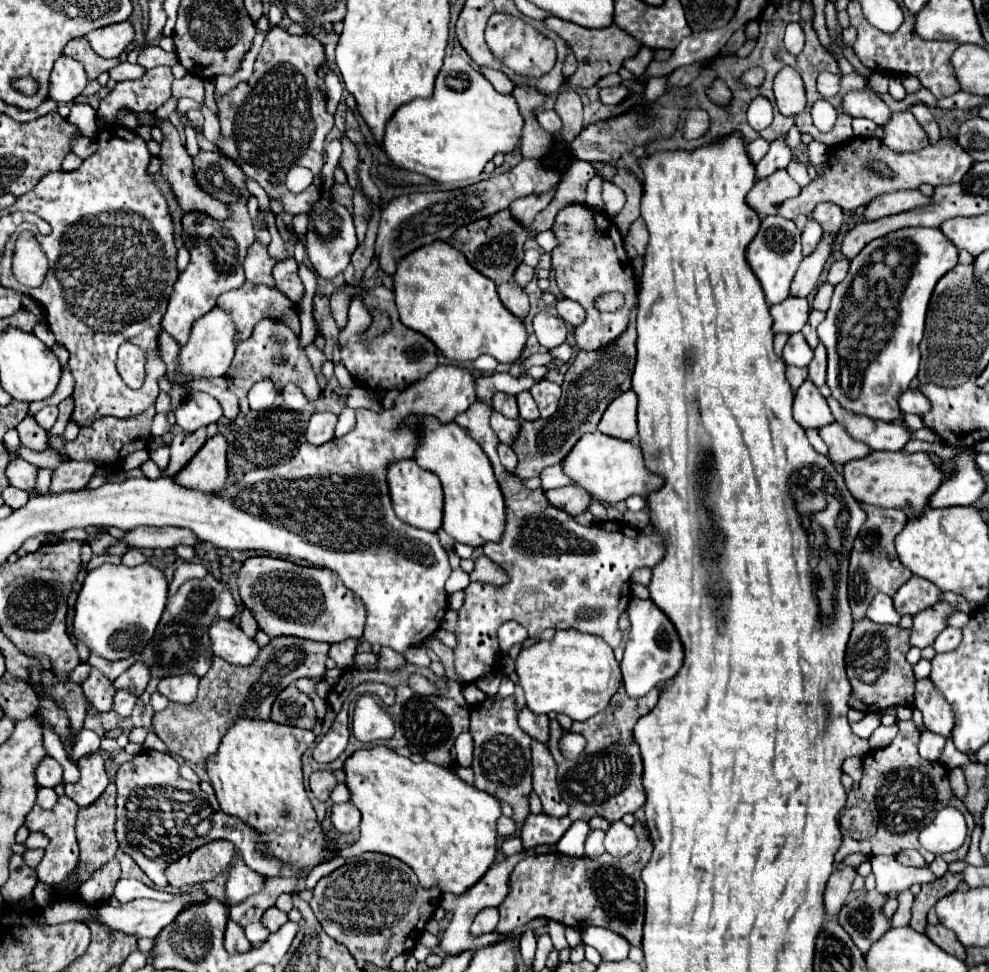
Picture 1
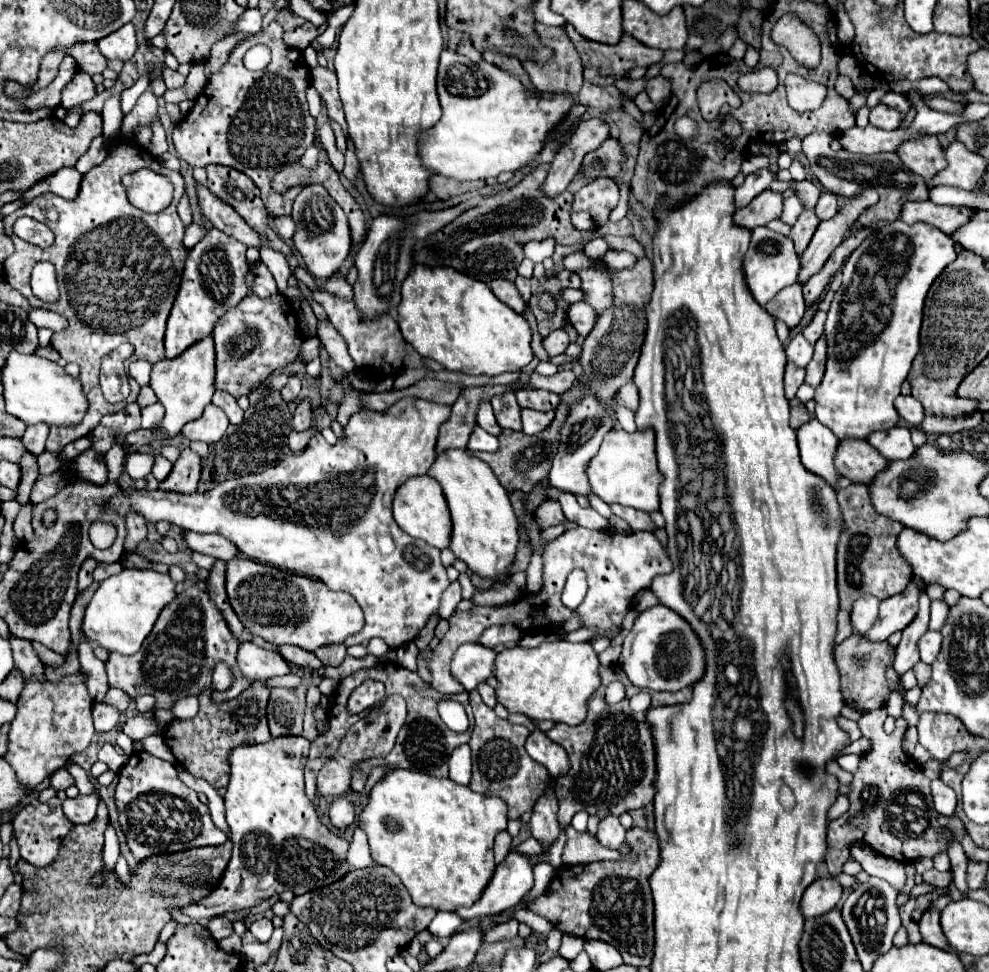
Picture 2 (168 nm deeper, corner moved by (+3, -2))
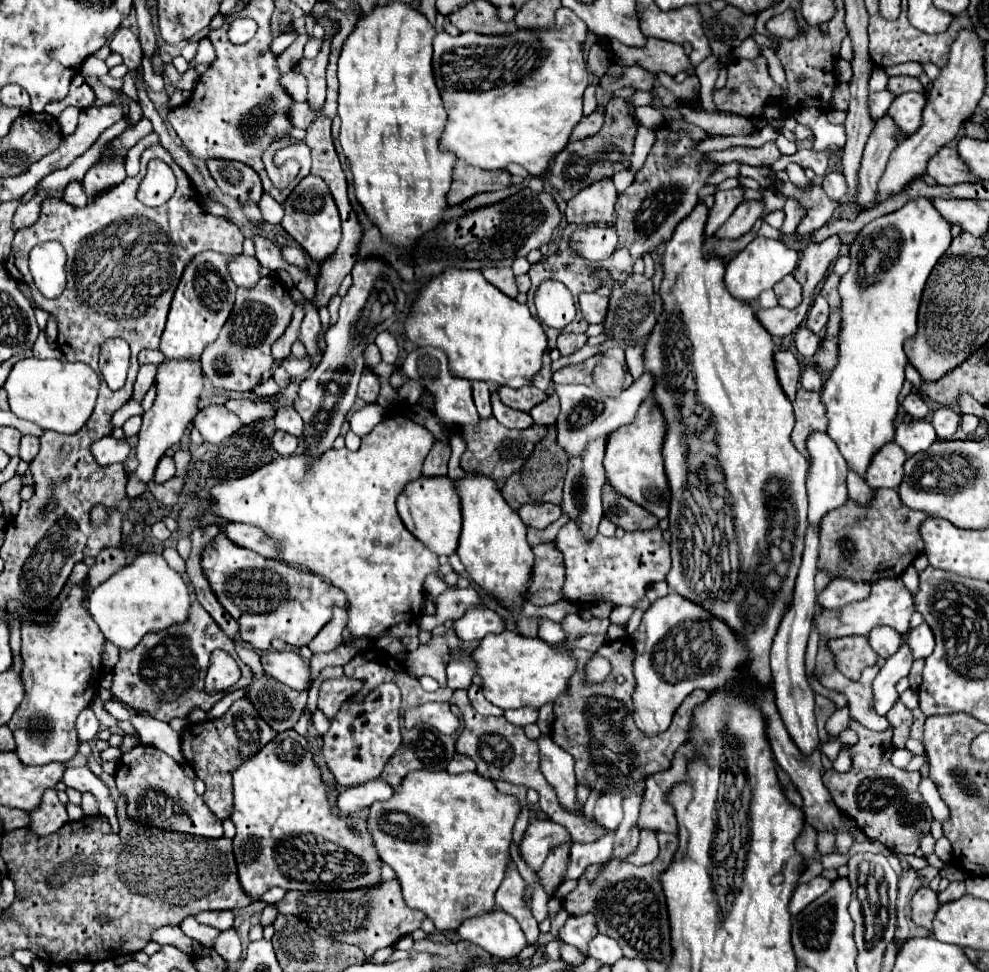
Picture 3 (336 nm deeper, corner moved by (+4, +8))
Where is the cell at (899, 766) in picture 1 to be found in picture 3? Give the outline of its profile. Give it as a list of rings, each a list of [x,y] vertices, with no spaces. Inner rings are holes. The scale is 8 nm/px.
[[[850,718],[850,730],[858,734],[858,742],[846,746],[852,756],[852,768],[846,774],[824,772],[822,782],[830,790],[836,808],[854,820],[854,824],[874,842],[884,844],[896,854],[914,854],[920,848],[920,836],[930,832],[932,816],[928,814],[918,784],[922,780],[920,772],[908,772],[896,768],[886,754],[894,752],[892,726],[884,732],[872,732],[864,728],[858,720]]]

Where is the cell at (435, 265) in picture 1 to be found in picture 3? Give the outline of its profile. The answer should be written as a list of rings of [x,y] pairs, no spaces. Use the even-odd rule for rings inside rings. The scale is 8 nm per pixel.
[[[444,270],[442,274],[430,278],[412,302],[410,314],[404,324],[406,336],[418,346],[434,346],[446,352],[450,368],[456,376],[468,380],[486,380],[502,386],[520,388],[532,382],[532,376],[542,366],[542,354],[546,350],[546,334],[538,320],[532,318],[526,304],[500,294],[492,284],[486,282],[480,270]]]

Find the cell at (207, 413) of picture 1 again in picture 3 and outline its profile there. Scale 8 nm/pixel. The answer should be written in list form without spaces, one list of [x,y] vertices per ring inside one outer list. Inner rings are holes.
[[[210,404],[202,408],[192,420],[192,424],[202,434],[202,438],[212,444],[222,442],[226,436],[234,434],[242,426],[240,418],[236,418],[236,414],[232,414],[222,404]]]

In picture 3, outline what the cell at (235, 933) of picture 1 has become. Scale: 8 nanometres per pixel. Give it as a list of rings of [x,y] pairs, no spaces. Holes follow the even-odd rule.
[[[208,910],[208,912],[196,914],[196,920],[218,930],[228,930],[234,924],[234,914],[230,910],[218,910],[218,912]]]

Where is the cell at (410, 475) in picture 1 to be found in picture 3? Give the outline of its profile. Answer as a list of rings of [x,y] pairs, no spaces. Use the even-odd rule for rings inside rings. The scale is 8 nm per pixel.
[[[420,476],[402,490],[396,502],[398,514],[404,526],[422,540],[434,554],[450,556],[458,546],[462,516],[460,516],[460,500],[454,490],[454,482],[448,476]]]

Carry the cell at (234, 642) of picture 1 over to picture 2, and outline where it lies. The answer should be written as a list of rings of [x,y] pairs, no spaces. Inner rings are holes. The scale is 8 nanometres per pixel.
[[[251,642],[239,644],[237,664],[241,672],[251,680],[267,680],[267,678],[291,674],[291,666],[281,658],[281,654],[263,650]]]

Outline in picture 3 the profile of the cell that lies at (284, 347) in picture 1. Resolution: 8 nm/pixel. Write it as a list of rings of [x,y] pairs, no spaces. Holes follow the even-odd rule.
[[[294,406],[278,408],[278,410],[276,410],[276,416],[274,416],[274,422],[276,422],[276,428],[278,428],[278,430],[284,430],[284,432],[294,434],[294,436],[302,436],[304,420],[300,418],[300,414],[296,412]]]

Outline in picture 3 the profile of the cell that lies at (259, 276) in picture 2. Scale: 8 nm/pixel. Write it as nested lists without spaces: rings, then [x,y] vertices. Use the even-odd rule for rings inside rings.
[[[236,256],[230,264],[230,274],[232,274],[232,280],[240,286],[240,288],[246,288],[250,290],[252,286],[256,286],[256,282],[262,278],[260,276],[260,262],[254,258],[254,256]]]

